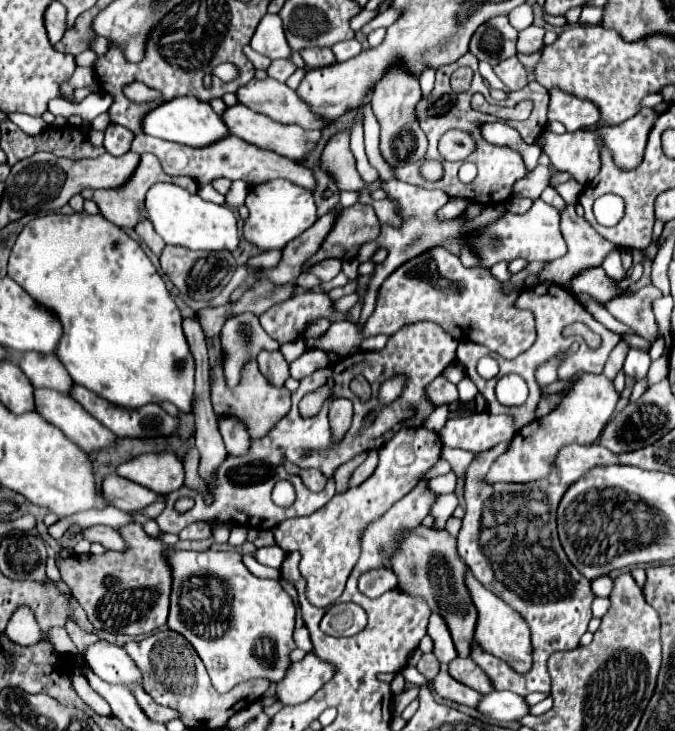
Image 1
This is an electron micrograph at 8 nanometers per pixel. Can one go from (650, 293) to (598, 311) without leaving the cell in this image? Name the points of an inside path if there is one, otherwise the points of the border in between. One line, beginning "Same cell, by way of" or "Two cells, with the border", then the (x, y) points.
Two cells, with the border (604, 303), (606, 309), (619, 322), (622, 322), (623, 324), (630, 326), (634, 331), (637, 331), (637, 335)

